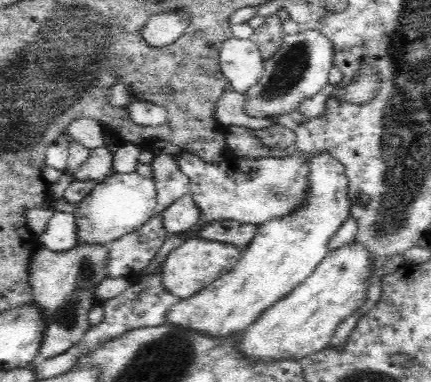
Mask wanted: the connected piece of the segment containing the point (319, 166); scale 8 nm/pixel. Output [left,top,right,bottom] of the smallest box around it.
[164,149,348,340]

